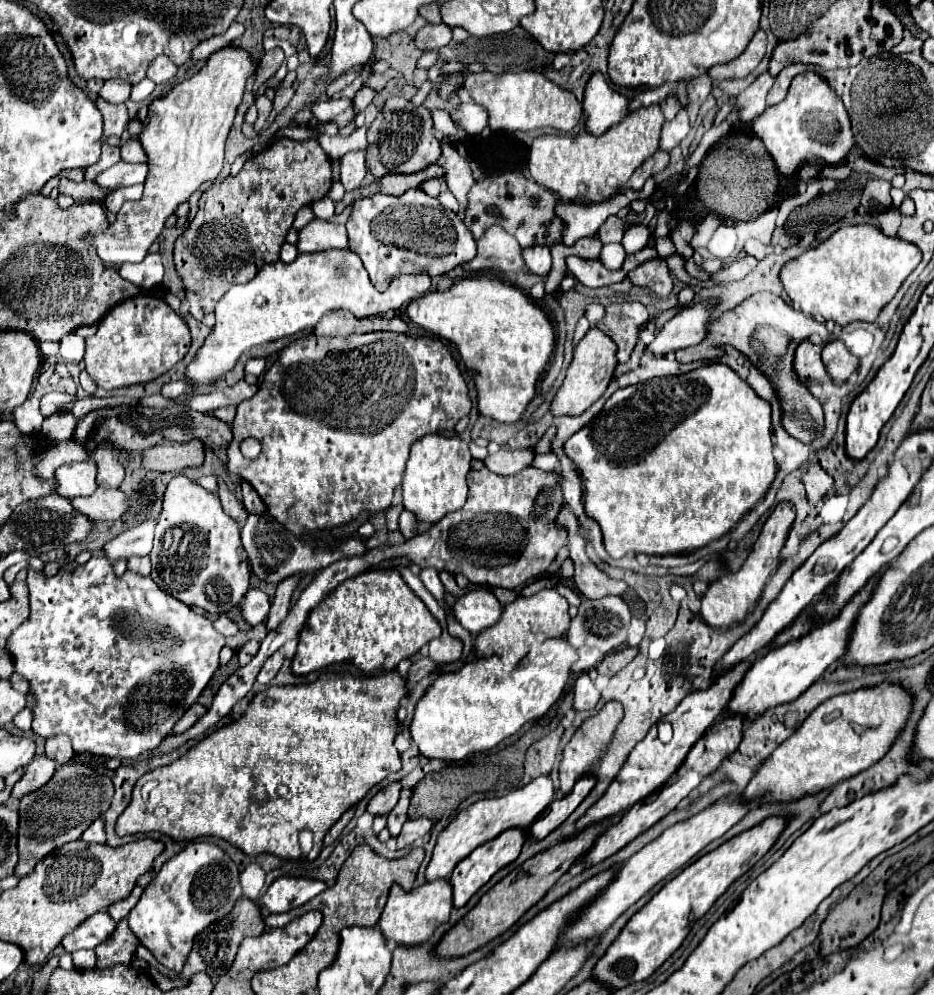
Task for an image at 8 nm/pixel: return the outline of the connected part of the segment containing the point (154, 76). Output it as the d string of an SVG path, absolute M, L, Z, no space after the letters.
M156 57L150 67L148 67L148 79L154 83L166 83L168 79L172 79L176 75L178 67L168 59L168 57Z

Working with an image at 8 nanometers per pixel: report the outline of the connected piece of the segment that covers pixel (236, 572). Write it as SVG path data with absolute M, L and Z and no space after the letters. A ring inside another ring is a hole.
M178 475L168 483L168 489L164 493L164 505L162 513L158 517L156 525L156 537L154 547L150 553L152 559L152 579L154 583L176 597L178 601L186 605L200 607L208 613L228 613L232 607L236 607L246 591L250 589L250 563L246 557L246 551L240 541L240 527L234 519L230 519L218 501L216 493L206 491L198 483L190 481L186 475Z

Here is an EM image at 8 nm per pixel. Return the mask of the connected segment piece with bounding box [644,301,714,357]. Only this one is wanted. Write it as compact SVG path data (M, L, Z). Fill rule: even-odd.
M714 301L684 307L656 333L654 341L646 347L644 353L662 357L670 351L698 345L706 335L706 323L710 321L712 307L714 307Z

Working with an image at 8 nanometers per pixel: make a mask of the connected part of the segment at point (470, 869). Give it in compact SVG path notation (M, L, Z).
M508 829L508 831L502 833L498 839L490 841L490 843L478 847L478 849L474 849L474 853L470 853L470 857L466 857L466 861L460 861L460 863L458 863L458 869L454 869L454 873L452 873L452 877L450 877L454 907L456 907L456 909L464 907L464 905L470 901L470 897L472 897L482 885L486 885L486 883L492 879L492 875L494 875L496 871L500 871L502 867L510 865L510 863L520 855L520 849L522 849L522 845L524 845L526 839L528 839L528 837L526 837L526 831L522 831L522 829Z

